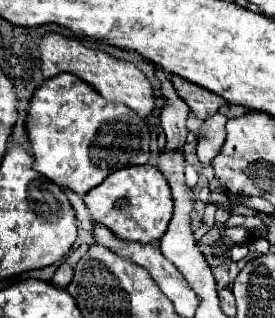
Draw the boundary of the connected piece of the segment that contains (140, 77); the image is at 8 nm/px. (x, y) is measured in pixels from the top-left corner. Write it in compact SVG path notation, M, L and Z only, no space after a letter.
M45 32L39 40L39 54L41 54L41 72L45 78L51 78L59 72L71 72L75 76L81 76L87 84L95 86L99 94L103 94L107 100L117 100L133 108L141 118L151 116L155 108L155 94L151 82L145 78L145 74L129 60L115 58L111 54L105 54L101 50L91 50L83 46L79 40L67 38L57 32Z

